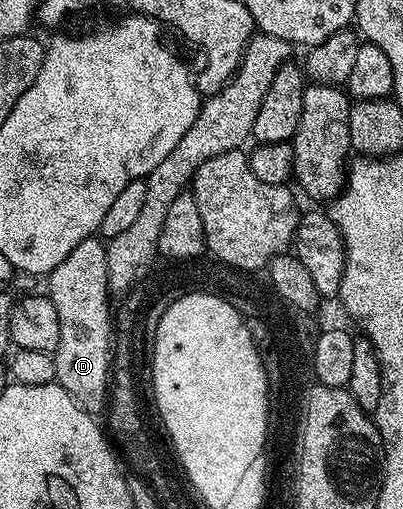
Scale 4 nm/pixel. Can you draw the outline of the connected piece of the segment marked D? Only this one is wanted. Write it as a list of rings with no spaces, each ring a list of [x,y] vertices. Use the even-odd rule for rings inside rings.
[[[92,237],[81,241],[57,269],[46,276],[46,294],[57,309],[57,321],[61,325],[59,344],[55,350],[55,382],[77,401],[86,411],[99,413],[108,406],[113,329],[109,325],[109,313],[113,303],[107,300],[107,249],[104,240]]]

